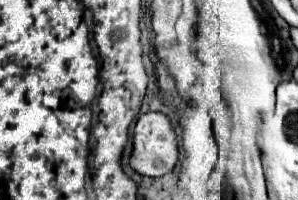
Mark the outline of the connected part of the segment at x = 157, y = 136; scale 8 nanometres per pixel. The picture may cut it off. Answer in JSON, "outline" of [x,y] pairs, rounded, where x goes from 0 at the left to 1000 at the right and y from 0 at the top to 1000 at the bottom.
{"outline":[[[497,560],[477,570],[443,650],[443,770],[436,770],[436,840],[470,880],[537,890],[564,870],[597,800],[597,700],[584,690],[584,640],[570,600],[544,560]]]}

